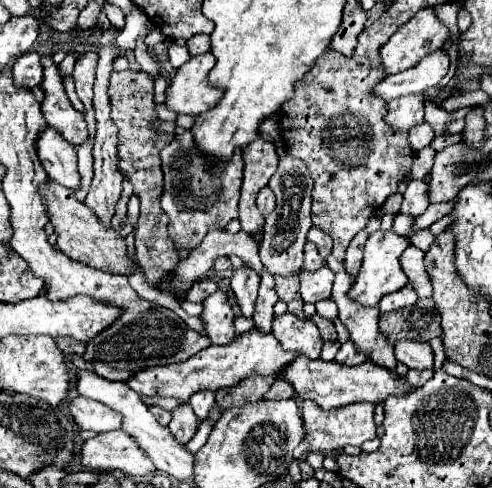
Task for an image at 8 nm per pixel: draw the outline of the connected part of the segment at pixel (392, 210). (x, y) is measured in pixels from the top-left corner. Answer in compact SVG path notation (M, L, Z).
M395 193L391 195L381 206L380 213L381 214L398 214L401 208L403 196L400 193Z

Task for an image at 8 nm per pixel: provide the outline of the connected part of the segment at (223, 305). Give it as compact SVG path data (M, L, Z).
M217 290L215 294L211 294L203 302L203 306L205 308L203 308L201 318L203 318L205 328L209 332L209 340L219 346L231 344L237 338L237 332L233 326L235 314L233 314L233 308L227 300L227 294L223 290Z

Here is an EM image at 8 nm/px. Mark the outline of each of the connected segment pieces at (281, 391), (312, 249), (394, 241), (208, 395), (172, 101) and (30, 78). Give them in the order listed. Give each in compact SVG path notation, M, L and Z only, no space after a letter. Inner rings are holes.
M277 380L269 392L263 396L263 400L285 400L285 398L293 398L295 396L295 388L293 384L289 384L287 380Z
M307 242L307 246L305 246L305 264L303 264L303 270L315 272L315 270L319 270L323 264L325 264L325 260L319 256L317 246L315 246L313 242Z
M377 230L373 232L369 238L367 238L367 244L365 244L365 254L363 254L363 266L357 274L357 282L355 282L355 288L351 288L349 296L359 302L361 306L377 306L379 300L385 296L385 294L391 294L391 292L397 292L399 288L403 288L407 284L407 276L405 272L401 270L401 254L403 250L411 244L411 240L407 236L399 236L395 234L393 230L389 232L383 232L383 230Z
M211 390L197 392L197 394L193 394L193 396L191 396L189 404L191 404L193 412L203 420L203 418L207 418L209 410L211 410L211 408L213 408L213 404L215 404L215 392L211 392Z
M211 52L191 56L191 60L177 70L167 88L167 106L179 114L199 116L219 104L223 90L207 82L207 74L213 66L215 56Z
M27 52L13 64L13 82L23 88L35 88L43 80L41 56L37 52Z

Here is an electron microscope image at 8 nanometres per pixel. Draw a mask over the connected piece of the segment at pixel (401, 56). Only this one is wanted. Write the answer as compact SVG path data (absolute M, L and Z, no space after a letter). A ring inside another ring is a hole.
M431 8L419 10L415 14L415 18L411 18L411 22L407 22L407 26L403 26L403 30L397 30L395 36L391 36L391 40L381 48L381 60L383 60L387 74L397 74L397 72L413 68L429 52L443 48L447 38L449 38L449 28L437 18L437 14Z

